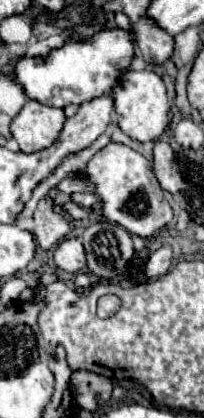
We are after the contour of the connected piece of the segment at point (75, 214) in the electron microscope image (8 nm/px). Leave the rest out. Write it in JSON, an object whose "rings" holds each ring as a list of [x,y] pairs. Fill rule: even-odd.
{"rings":[[[65,203],[63,209],[65,209],[73,219],[87,219],[87,217],[93,213],[91,209],[83,209],[83,207],[79,207],[77,203]]]}

